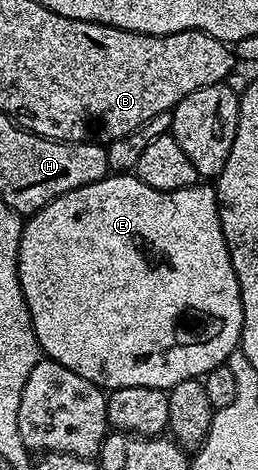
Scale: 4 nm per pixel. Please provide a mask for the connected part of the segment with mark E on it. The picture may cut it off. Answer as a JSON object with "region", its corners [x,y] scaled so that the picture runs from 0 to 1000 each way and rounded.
{"region":[[[426,368],[380,387],[310,396],[275,409],[244,409],[244,417],[198,426],[163,447],[143,447],[93,466],[66,530],[66,585],[81,619],[105,638],[105,655],[120,664],[120,689],[136,698],[163,755],[202,770],[244,774],[244,783],[275,783],[275,791],[306,791],[322,809],[353,809],[353,817],[411,834],[461,826],[616,826],[651,834],[678,817],[709,817],[709,809],[791,806],[837,779],[884,772],[888,760],[922,743],[934,726],[934,615],[911,587],[911,570],[895,562],[880,511],[864,502],[841,406],[810,391],[632,409],[554,391],[527,368]]]}

